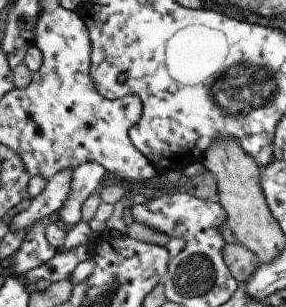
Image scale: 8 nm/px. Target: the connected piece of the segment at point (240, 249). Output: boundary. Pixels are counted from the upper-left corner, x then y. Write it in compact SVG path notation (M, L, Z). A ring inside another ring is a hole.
M225 243L223 258L230 270L231 276L240 282L248 282L249 278L261 266L259 257L244 244Z

